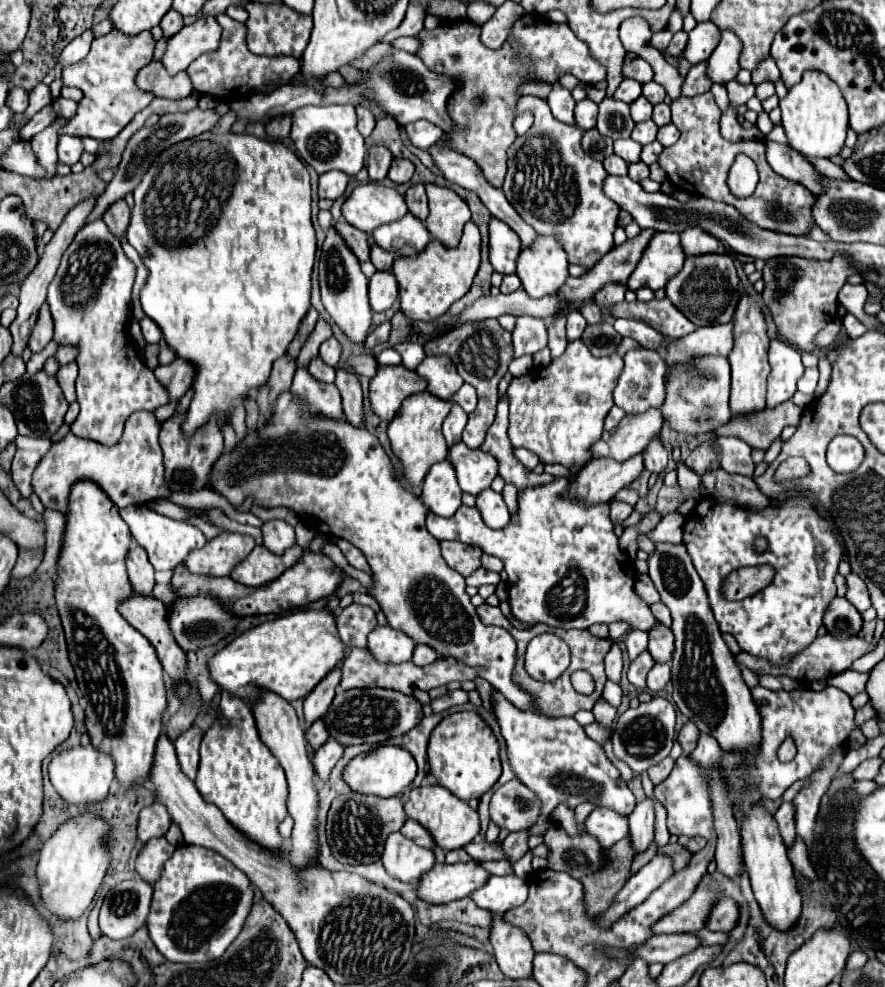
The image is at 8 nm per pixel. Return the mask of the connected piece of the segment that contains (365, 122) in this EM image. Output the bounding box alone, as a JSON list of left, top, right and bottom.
[357,106,375,136]

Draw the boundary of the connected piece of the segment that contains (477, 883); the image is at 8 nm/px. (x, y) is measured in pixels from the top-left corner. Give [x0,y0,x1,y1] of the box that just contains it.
[415,862,491,904]

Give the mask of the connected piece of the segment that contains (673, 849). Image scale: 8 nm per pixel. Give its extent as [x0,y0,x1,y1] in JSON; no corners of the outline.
[659,844,691,870]

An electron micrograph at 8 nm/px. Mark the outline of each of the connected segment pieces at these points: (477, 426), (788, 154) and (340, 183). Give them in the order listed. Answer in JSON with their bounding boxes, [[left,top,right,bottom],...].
[[423,318,513,448],[765,138,823,194],[319,170,349,200]]

